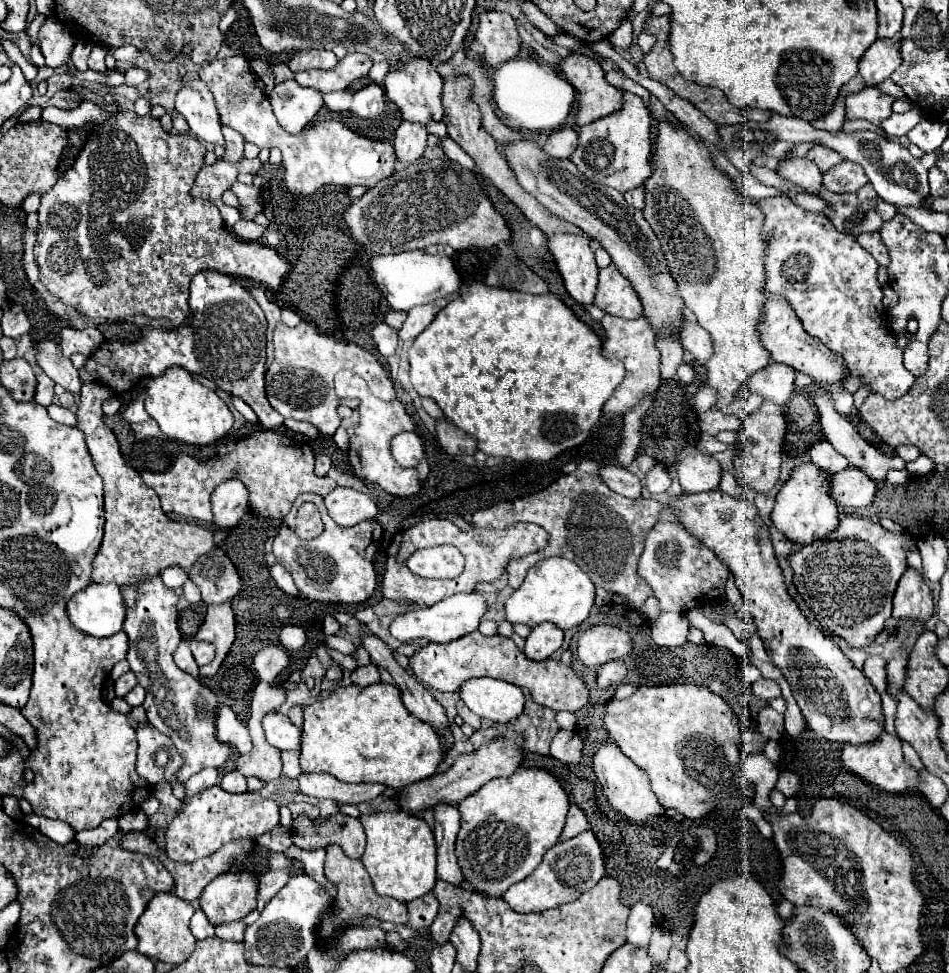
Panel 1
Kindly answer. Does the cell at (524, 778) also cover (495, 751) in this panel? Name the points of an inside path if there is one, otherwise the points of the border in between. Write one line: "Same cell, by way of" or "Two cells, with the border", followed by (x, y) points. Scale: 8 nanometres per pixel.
Two cells, with the border (457, 805), (465, 797), (476, 793), (491, 779), (508, 777), (521, 767)

